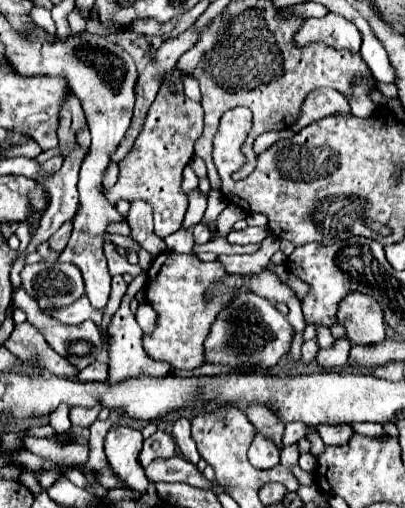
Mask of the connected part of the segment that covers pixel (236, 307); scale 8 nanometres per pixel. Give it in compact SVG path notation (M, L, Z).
M243 288L237 296L223 308L211 324L211 330L205 338L205 362L207 364L227 364L245 372L247 368L269 368L279 362L289 350L291 342L291 324L287 318L263 296Z

